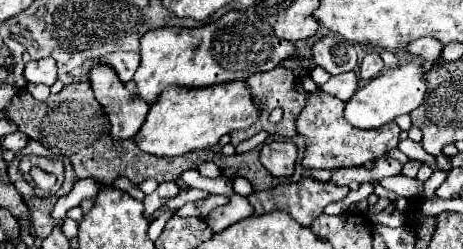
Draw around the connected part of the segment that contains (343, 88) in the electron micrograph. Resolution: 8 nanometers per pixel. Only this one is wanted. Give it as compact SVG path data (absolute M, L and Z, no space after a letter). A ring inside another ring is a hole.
M346 72L346 74L338 74L338 76L332 76L324 86L322 90L326 90L326 94L330 96L336 96L340 100L350 100L350 96L354 96L354 92L358 90L358 76L356 72Z

